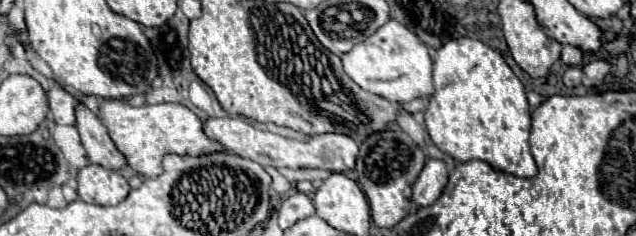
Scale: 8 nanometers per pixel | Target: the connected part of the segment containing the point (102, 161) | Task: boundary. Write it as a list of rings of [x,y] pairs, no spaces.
[[[83,102],[77,104],[75,126],[79,130],[81,144],[87,150],[87,158],[91,164],[99,164],[109,170],[117,170],[125,164],[125,158],[115,148],[105,126],[97,120],[97,116]]]

